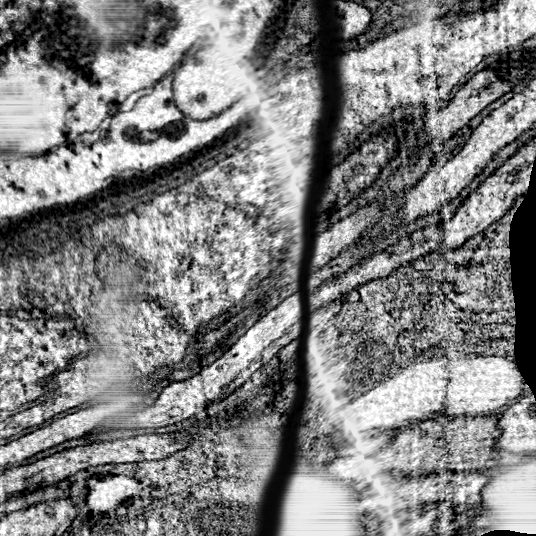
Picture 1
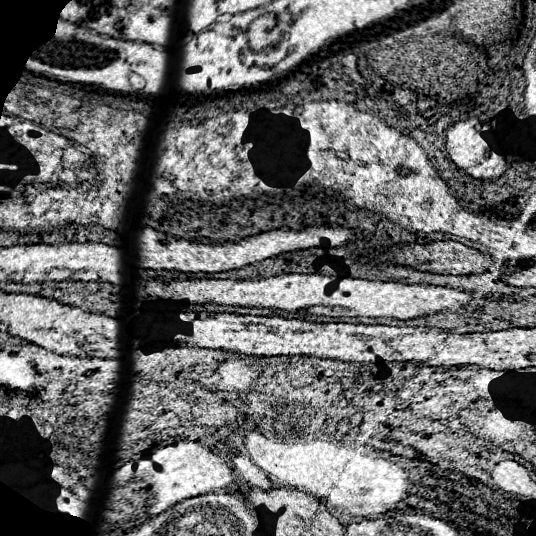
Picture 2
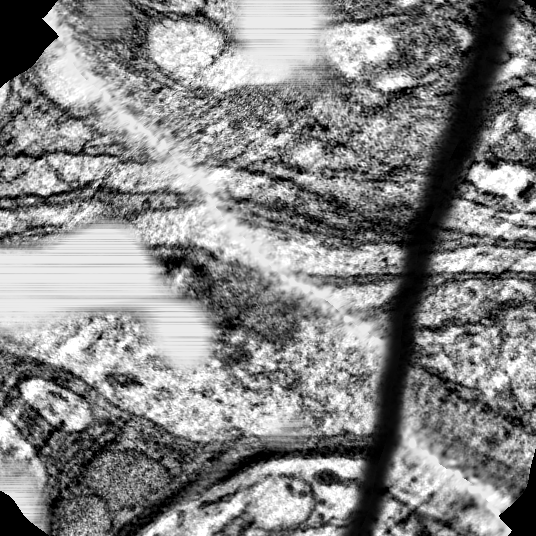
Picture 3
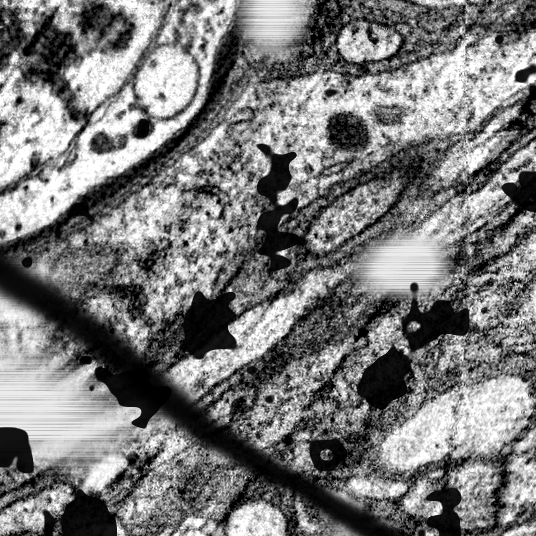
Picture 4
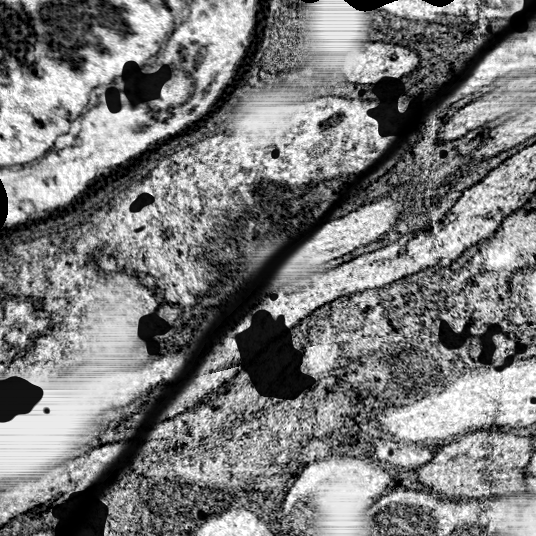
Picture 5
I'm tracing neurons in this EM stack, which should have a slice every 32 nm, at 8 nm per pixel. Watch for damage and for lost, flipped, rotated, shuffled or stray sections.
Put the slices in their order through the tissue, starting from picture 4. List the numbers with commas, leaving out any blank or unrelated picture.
4, 1, 3, 5, 2

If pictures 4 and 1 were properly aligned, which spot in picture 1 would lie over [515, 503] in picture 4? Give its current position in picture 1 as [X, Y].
[520, 448]

